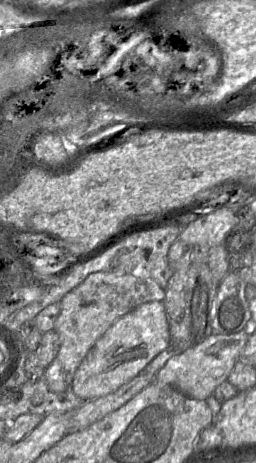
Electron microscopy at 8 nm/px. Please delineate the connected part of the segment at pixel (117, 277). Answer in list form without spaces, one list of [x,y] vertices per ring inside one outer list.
[[[110,272],[90,274],[60,301],[61,312],[55,330],[60,336],[61,346],[55,359],[45,369],[44,378],[49,388],[57,393],[66,391],[89,350],[118,318],[143,303],[164,301],[165,296],[165,289],[150,277]]]

